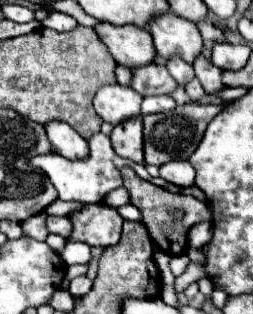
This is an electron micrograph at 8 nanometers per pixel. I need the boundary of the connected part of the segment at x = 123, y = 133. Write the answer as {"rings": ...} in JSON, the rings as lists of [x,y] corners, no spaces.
{"rings":[[[128,120],[128,124],[118,124],[112,130],[114,152],[132,162],[144,164],[144,138],[142,138],[142,120]]]}

